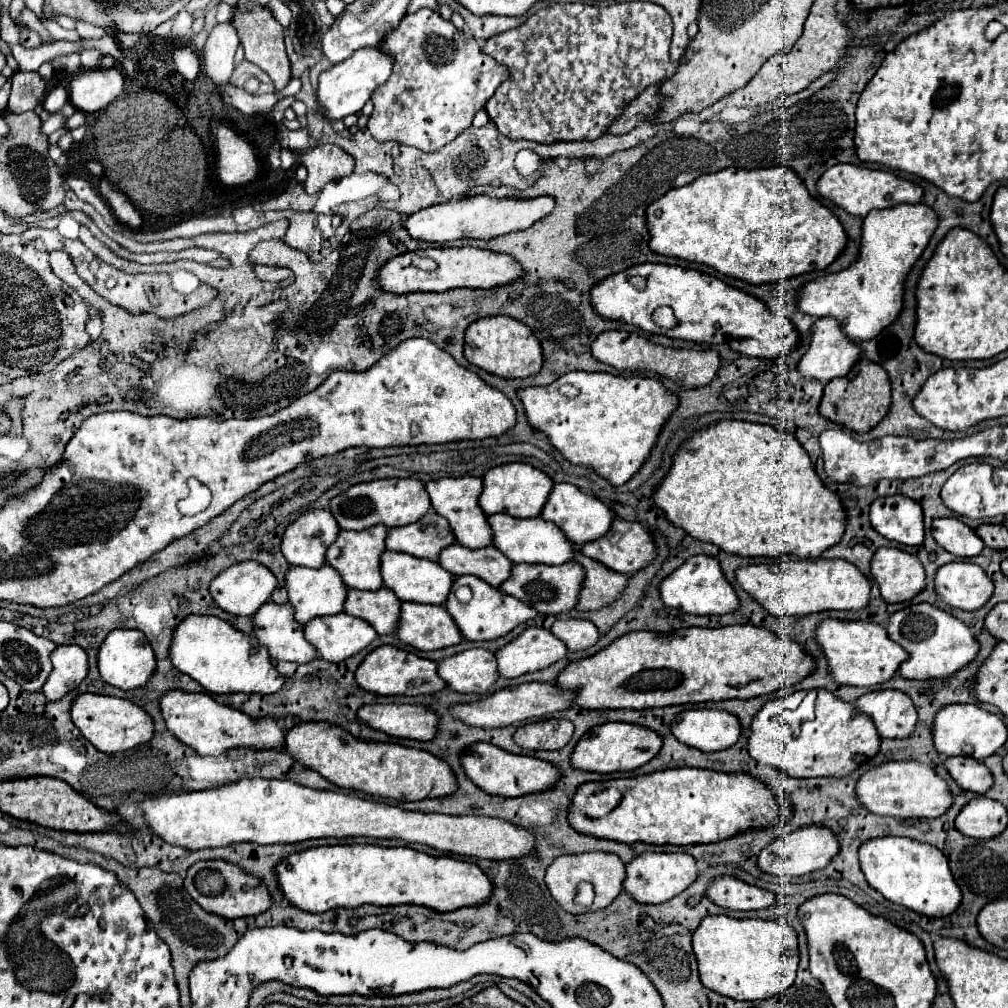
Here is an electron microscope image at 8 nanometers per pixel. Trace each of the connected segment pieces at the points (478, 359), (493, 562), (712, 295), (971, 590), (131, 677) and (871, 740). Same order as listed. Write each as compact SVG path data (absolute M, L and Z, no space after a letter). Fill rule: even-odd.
M486 316L472 322L466 330L464 356L470 364L502 376L502 378L528 378L542 368L542 346L534 332L516 318L510 316Z
M452 544L440 552L438 562L442 568L450 570L454 576L462 574L474 574L488 582L490 586L500 586L510 578L512 572L512 562L496 548L496 546L486 546L486 548L466 548L462 544Z
M646 262L618 272L592 288L592 306L604 318L622 320L646 332L700 344L724 342L732 350L756 358L784 358L800 344L800 334L790 318L770 314L762 300L724 284L714 276L682 266ZM662 306L670 306L678 318L678 324L670 330L656 326L652 318L654 310Z
M952 562L936 572L936 594L952 608L978 610L994 594L992 578L970 562Z
M112 630L98 652L98 670L104 682L120 688L120 690L134 690L144 688L156 670L156 658L152 646L144 640L140 630Z
M820 690L816 718L810 724L804 724L804 734L792 736L792 730L778 720L782 710L794 710L806 692L794 692L790 696L770 700L762 706L762 710L752 720L752 734L748 740L748 752L756 762L772 764L794 778L814 778L814 776L830 776L840 778L848 776L856 768L860 768L866 760L872 760L880 750L880 734L870 722L870 718L856 710L854 704L840 700L828 690Z

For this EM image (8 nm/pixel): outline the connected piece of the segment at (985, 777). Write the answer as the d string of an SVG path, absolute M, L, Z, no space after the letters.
M952 756L946 760L946 768L950 776L964 788L976 794L984 794L992 788L994 776L992 772L978 760L970 756Z

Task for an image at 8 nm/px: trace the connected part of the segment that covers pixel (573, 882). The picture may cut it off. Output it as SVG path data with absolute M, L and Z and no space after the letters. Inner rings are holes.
M586 852L586 854L574 854L574 856L558 856L546 870L546 886L548 890L552 892L554 900L570 914L582 914L584 910L590 910L590 912L596 912L596 910L602 910L606 906L610 906L614 902L614 898L618 896L618 892L622 890L622 882L626 878L626 870L624 870L624 862L614 856L614 854L608 854L608 852ZM580 882L590 882L594 886L594 902L584 908L584 906L578 906L574 902L576 894L578 894L578 884Z

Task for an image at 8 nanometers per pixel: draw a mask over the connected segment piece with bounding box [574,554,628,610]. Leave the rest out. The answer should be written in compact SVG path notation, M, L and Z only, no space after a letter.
M582 554L574 556L586 570L586 582L580 592L576 610L600 610L622 596L628 586L628 576L614 572L600 562L594 562Z

